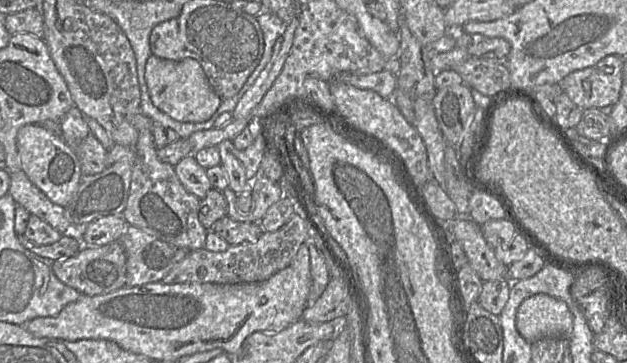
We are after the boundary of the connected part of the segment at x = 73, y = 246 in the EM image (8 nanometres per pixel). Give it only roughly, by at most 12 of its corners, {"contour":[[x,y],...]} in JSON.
{"contour":[[71,224],[58,241],[37,245],[17,238],[34,254],[55,261],[82,249],[83,227]]}

